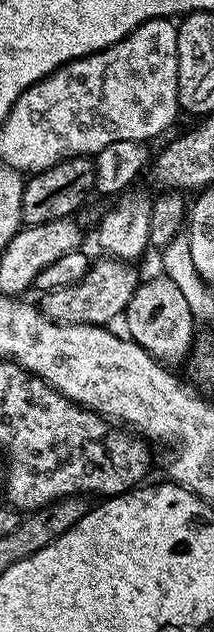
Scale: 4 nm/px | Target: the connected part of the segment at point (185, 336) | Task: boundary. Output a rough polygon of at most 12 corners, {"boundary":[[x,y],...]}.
{"boundary":[[164,274],[140,283],[126,335],[167,366],[182,365],[197,323]]}

